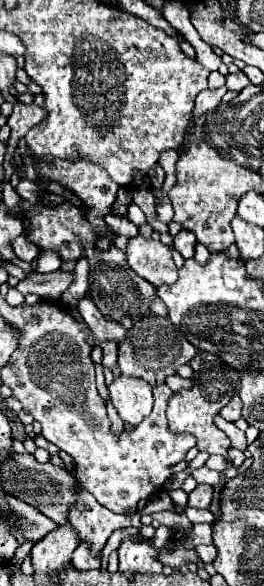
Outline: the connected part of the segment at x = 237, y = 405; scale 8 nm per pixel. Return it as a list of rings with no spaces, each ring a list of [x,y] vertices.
[[[233,394],[233,398],[229,400],[229,404],[221,410],[221,416],[229,422],[235,422],[241,416],[241,398],[237,394]]]

